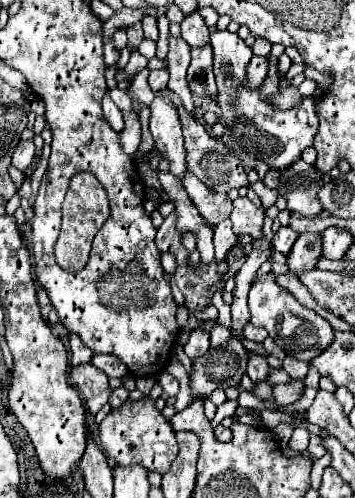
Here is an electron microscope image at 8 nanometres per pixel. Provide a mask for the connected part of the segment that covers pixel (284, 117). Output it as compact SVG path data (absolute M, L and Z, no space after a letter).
M216 30L214 36L210 36L210 44L212 44L212 50L214 50L214 76L216 76L216 84L218 84L218 100L216 100L216 104L222 110L222 122L226 126L222 142L230 148L232 154L238 156L238 160L246 166L246 170L254 170L258 160L266 162L274 170L288 168L290 164L294 164L300 158L302 150L312 144L314 134L318 130L318 118L314 114L314 98L304 96L296 106L292 106L288 110L278 110L270 102L270 98L260 98L262 86L248 88L246 68L248 68L248 62L252 58L252 50L244 44L244 40L238 34L228 32L228 30L224 30L224 32Z

